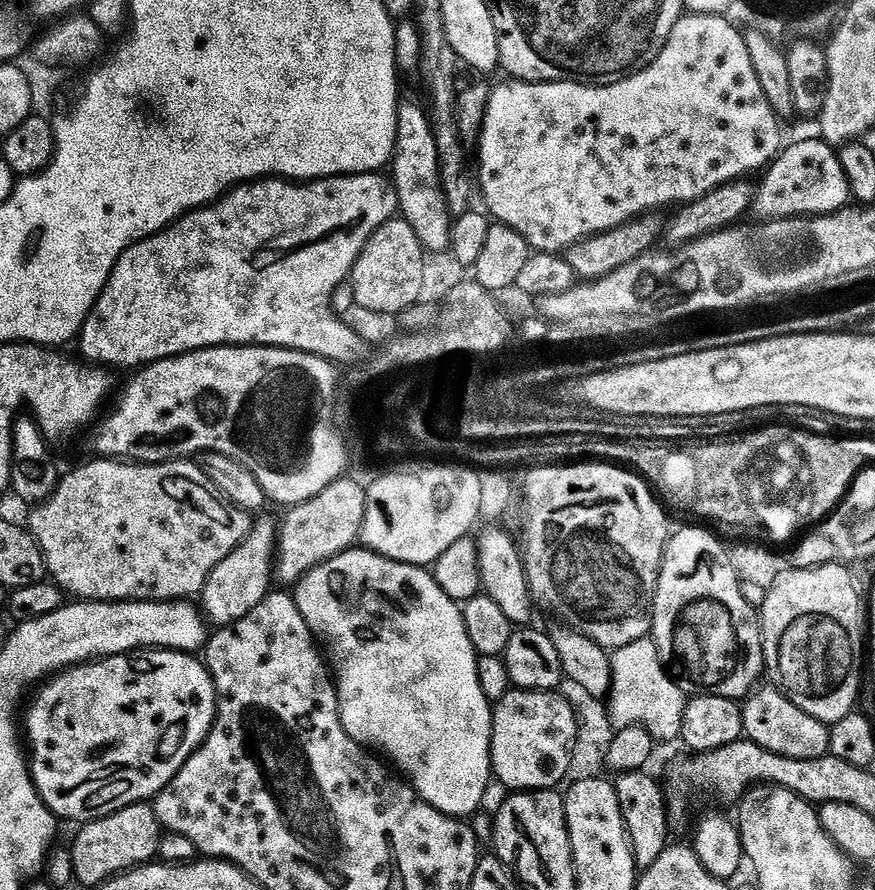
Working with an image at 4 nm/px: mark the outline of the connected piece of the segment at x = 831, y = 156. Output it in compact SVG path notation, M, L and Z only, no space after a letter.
M822 138L815 139L800 140L797 144L789 143L768 165L763 173L764 181L755 189L751 207L753 213L757 212L761 216L759 217L761 221L786 219L790 216L823 216L849 207L853 194L837 149Z

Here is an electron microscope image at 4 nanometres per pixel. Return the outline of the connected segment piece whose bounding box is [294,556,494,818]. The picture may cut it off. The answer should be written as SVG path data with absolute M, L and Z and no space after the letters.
M383 556L382 592L372 594L348 592L354 584L346 582L314 580L320 576L315 570L318 564L300 578L294 588L294 599L312 635L326 649L327 659L334 665L336 697L346 734L363 748L375 750L393 765L396 763L416 793L442 814L475 817L488 792L488 783L494 780L493 705L482 694L478 682L478 653L470 642L470 634L466 634L461 605L445 594L427 567L419 564L403 564Z

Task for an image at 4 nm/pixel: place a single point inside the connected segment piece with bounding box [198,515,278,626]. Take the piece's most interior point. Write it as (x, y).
(242, 580)

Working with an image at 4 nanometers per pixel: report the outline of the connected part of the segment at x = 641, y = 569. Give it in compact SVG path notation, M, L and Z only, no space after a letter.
M568 462L563 466L536 466L531 471L533 472L524 480L524 492L522 491L522 555L524 569L528 575L528 589L532 592L533 601L539 607L541 604L542 607L557 612L560 615L557 617L569 628L575 628L577 632L590 637L603 648L615 650L635 640L645 639L652 627L652 600L656 596L660 564L664 561L664 547L670 539L668 516L664 513L665 505L654 495L649 481L644 478L636 480L635 471L620 469L612 462Z

